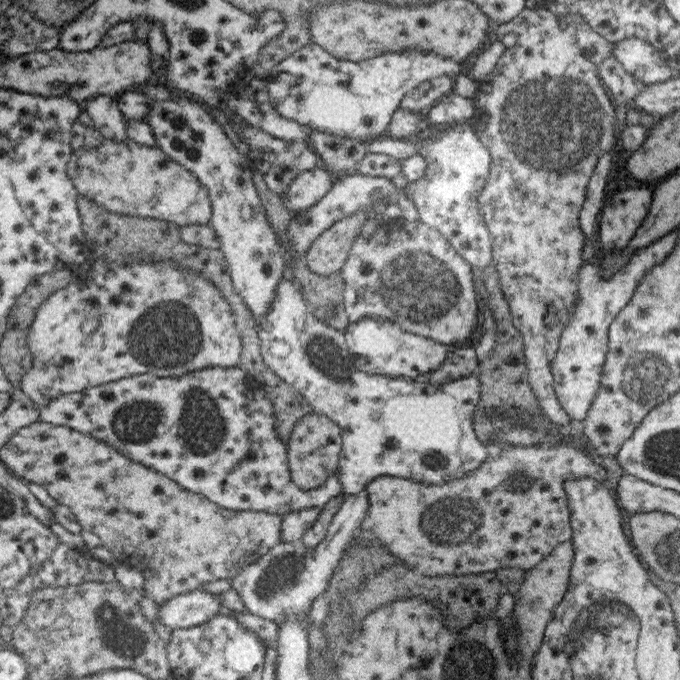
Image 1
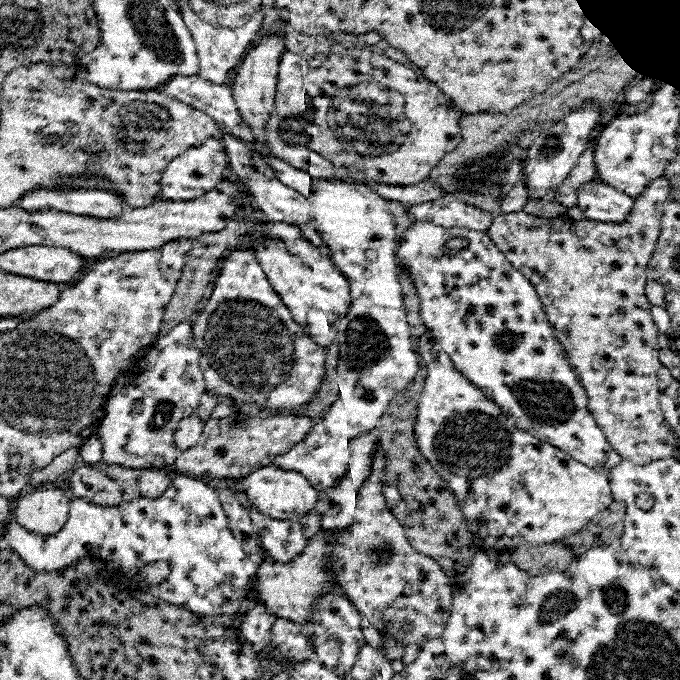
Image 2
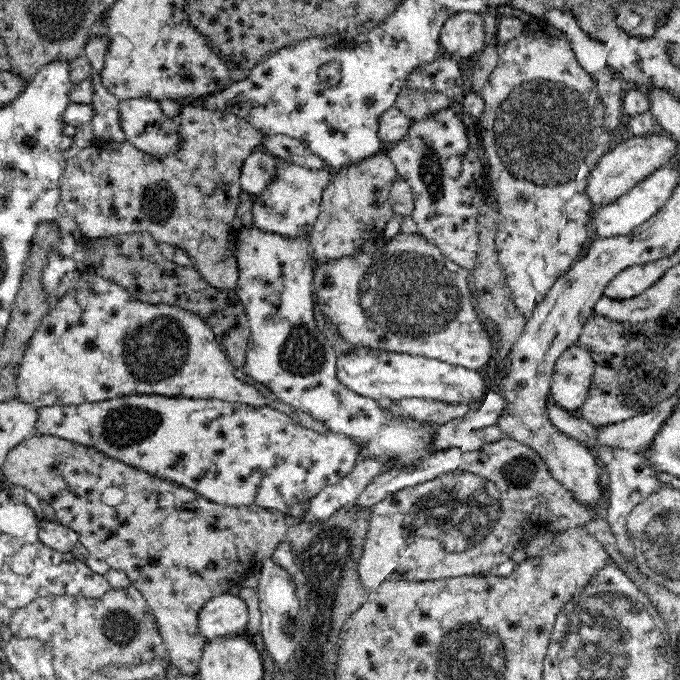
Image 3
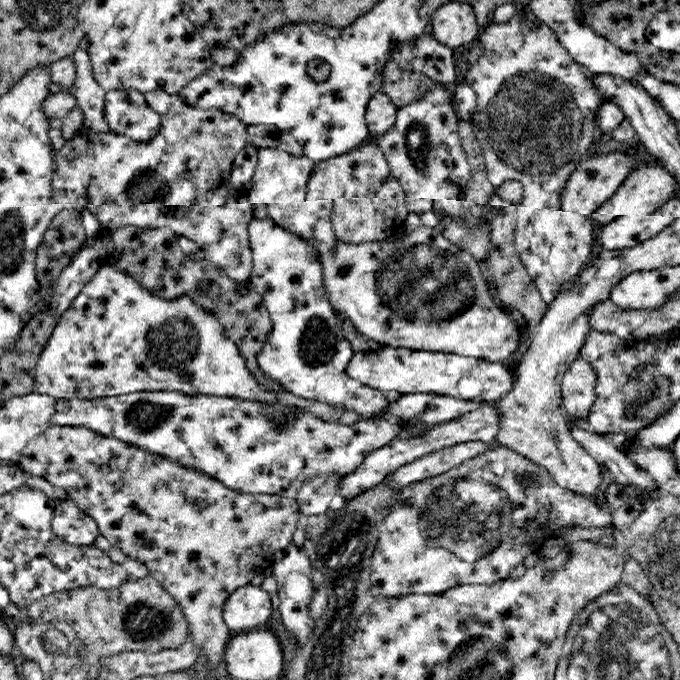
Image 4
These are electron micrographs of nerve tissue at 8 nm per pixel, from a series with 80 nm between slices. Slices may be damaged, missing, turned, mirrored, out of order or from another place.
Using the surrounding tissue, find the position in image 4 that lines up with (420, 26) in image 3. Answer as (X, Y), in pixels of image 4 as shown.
(410, 17)

